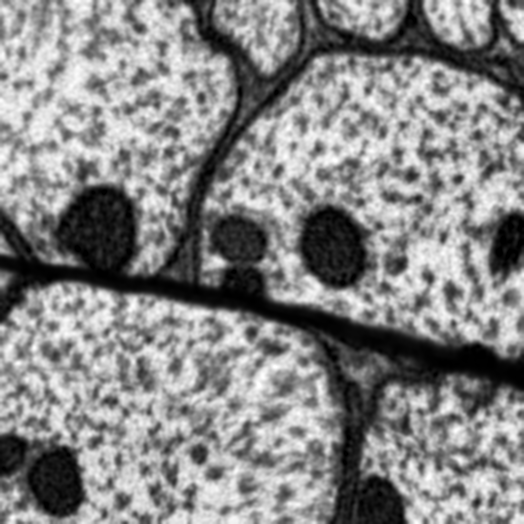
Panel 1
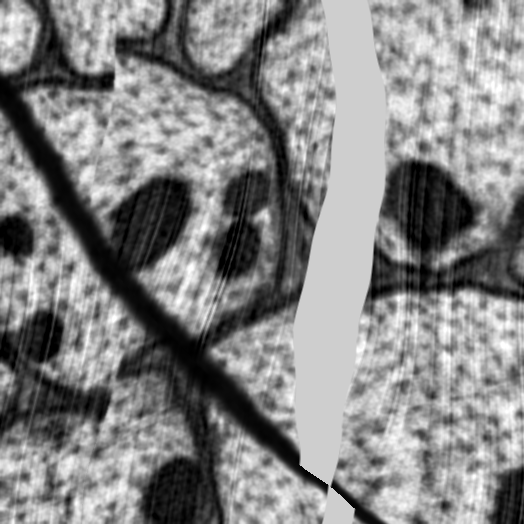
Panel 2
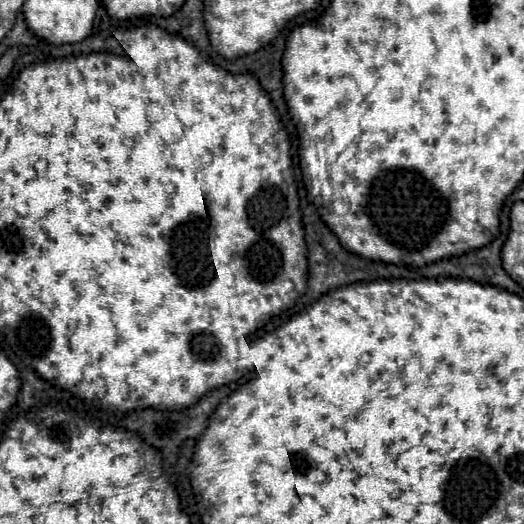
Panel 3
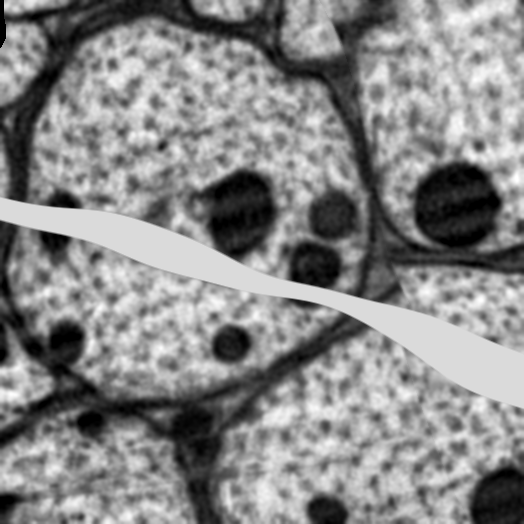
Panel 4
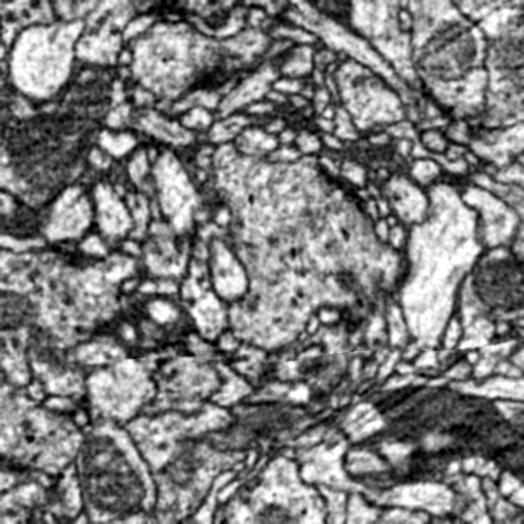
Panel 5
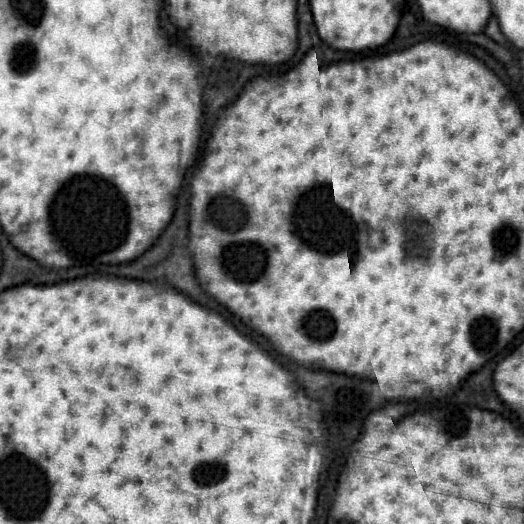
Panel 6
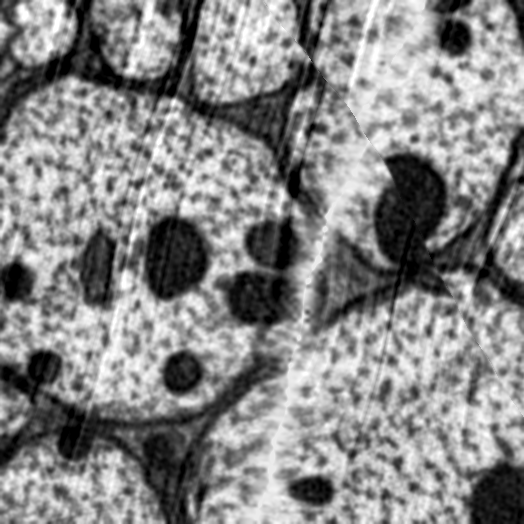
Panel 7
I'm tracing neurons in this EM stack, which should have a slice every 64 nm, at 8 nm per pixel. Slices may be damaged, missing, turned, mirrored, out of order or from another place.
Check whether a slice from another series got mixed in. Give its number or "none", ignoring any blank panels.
5

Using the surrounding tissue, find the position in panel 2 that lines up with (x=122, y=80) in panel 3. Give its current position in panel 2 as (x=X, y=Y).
(x=72, y=107)

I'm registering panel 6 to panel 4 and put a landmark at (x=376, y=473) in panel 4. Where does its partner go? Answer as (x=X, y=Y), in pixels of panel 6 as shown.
(x=164, y=430)

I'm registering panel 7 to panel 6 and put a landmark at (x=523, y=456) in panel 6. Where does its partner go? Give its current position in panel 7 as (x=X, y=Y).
(x=5, y=477)

